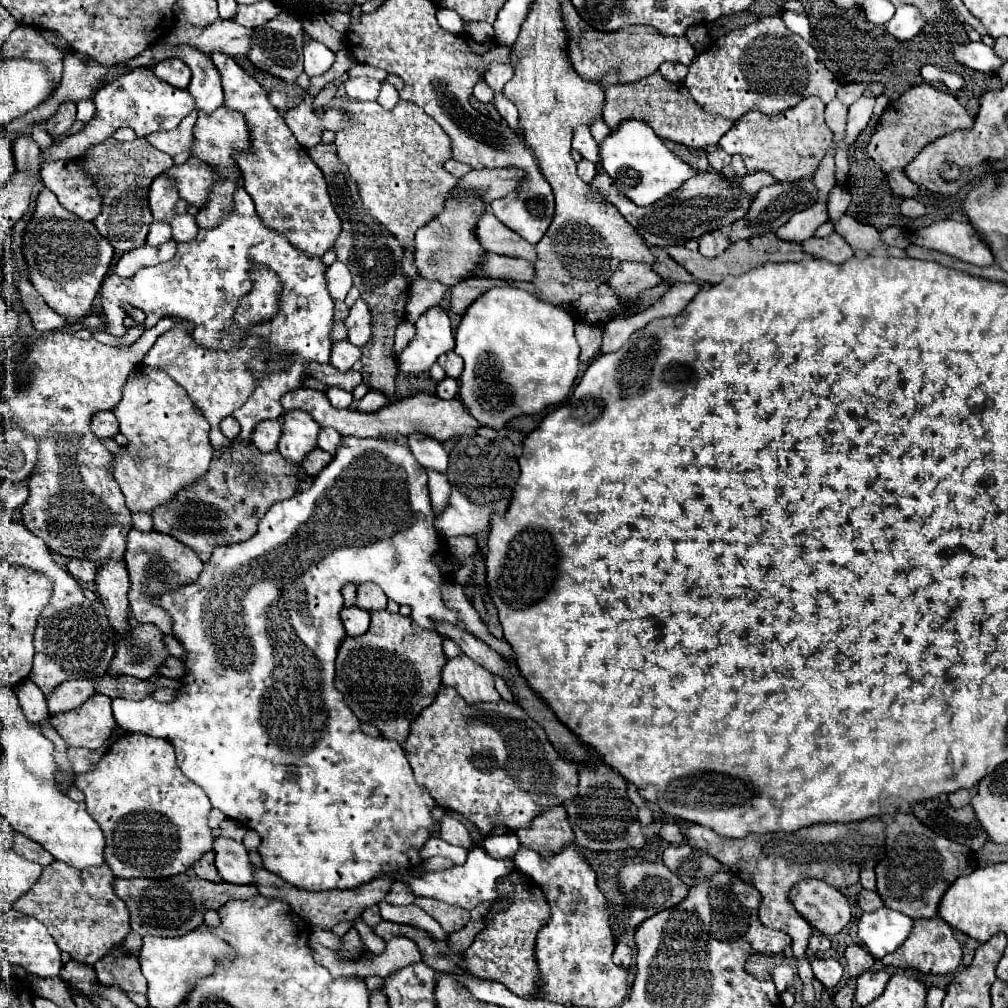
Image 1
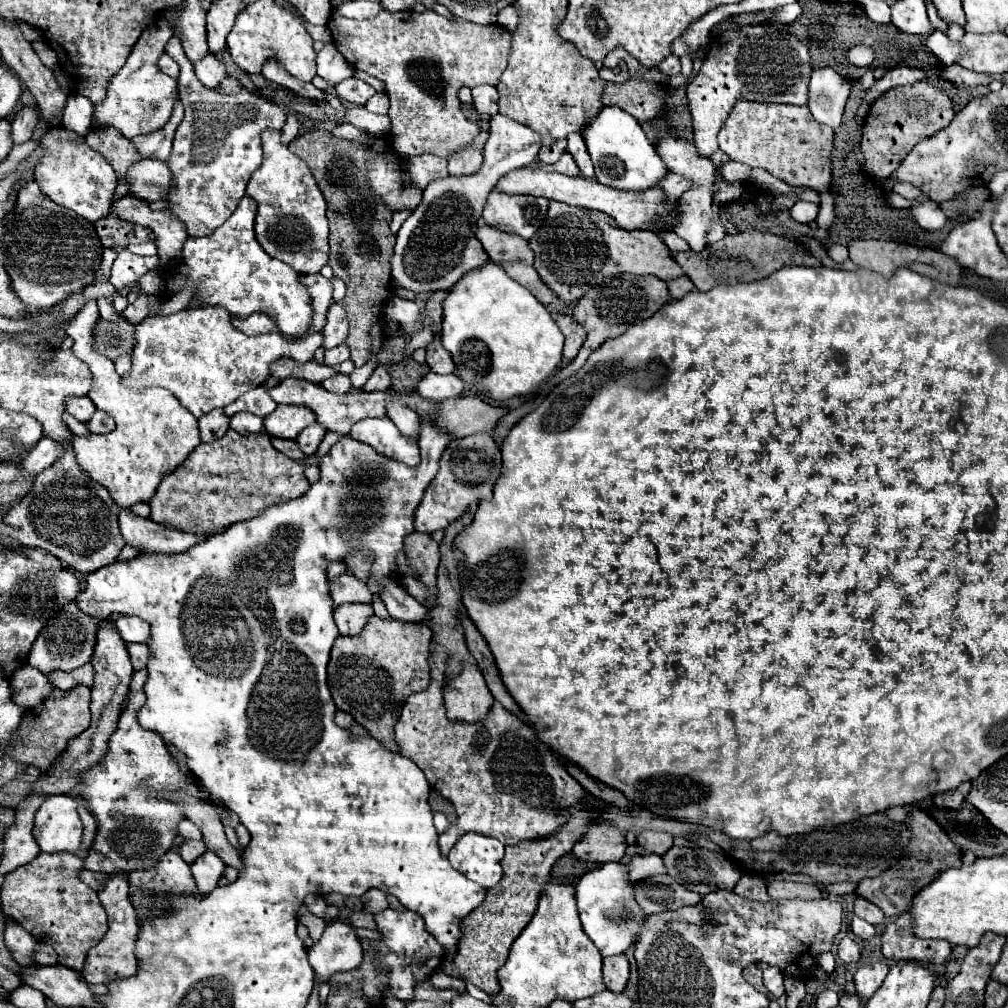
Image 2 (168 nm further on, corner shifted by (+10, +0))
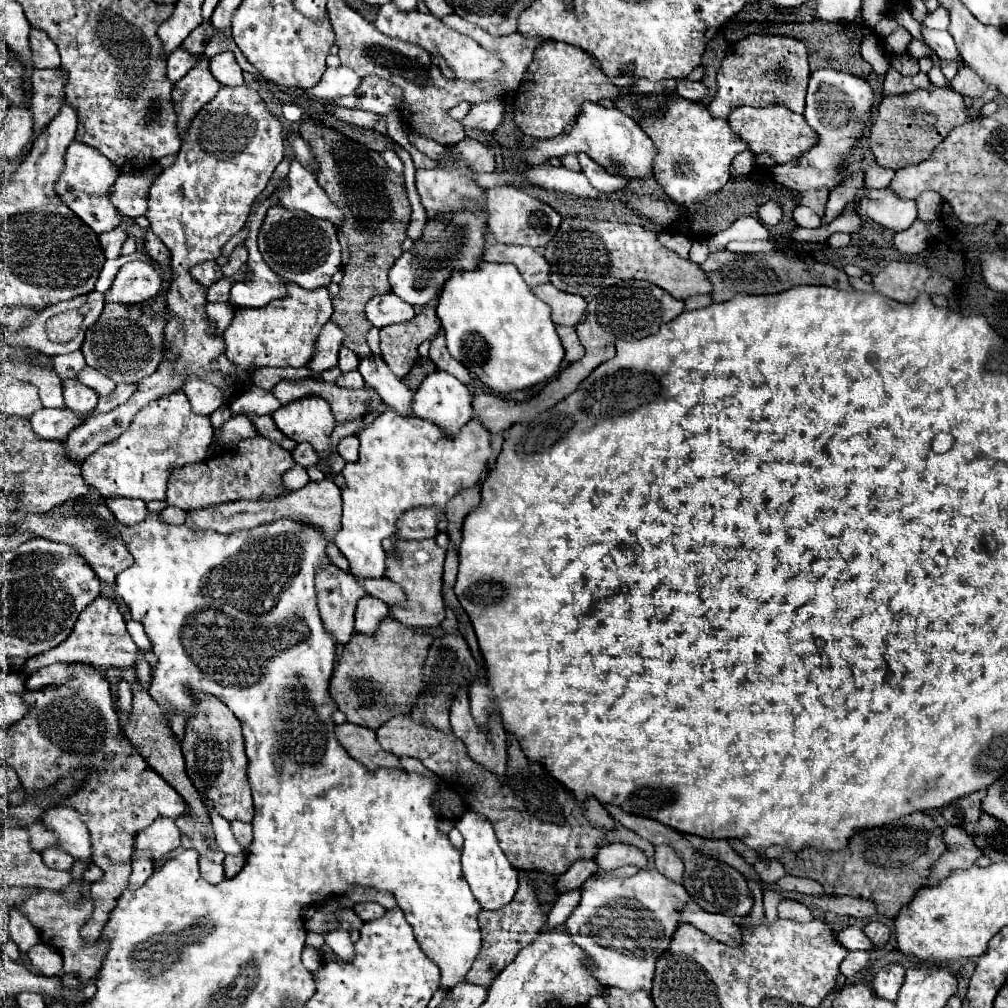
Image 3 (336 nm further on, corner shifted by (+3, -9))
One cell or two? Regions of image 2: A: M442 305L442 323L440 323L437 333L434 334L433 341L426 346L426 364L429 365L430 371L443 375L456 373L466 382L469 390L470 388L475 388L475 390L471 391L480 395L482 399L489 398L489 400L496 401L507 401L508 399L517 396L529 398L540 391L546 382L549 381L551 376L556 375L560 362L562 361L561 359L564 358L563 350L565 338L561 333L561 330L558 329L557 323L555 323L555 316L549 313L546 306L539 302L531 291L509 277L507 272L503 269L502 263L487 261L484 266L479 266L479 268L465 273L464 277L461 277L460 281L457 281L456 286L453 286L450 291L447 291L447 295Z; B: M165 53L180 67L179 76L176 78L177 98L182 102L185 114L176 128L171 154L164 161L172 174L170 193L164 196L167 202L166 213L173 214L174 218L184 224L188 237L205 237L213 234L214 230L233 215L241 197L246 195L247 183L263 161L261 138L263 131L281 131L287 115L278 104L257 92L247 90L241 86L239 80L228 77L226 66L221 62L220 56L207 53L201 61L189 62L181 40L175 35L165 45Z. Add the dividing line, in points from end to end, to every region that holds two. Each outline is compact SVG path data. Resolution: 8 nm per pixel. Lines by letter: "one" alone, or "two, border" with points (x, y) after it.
A: two, border (438, 331), (442, 347), (450, 355), (456, 372)
B: two, border (194, 63), (193, 73), (207, 87), (214, 87), (227, 77)

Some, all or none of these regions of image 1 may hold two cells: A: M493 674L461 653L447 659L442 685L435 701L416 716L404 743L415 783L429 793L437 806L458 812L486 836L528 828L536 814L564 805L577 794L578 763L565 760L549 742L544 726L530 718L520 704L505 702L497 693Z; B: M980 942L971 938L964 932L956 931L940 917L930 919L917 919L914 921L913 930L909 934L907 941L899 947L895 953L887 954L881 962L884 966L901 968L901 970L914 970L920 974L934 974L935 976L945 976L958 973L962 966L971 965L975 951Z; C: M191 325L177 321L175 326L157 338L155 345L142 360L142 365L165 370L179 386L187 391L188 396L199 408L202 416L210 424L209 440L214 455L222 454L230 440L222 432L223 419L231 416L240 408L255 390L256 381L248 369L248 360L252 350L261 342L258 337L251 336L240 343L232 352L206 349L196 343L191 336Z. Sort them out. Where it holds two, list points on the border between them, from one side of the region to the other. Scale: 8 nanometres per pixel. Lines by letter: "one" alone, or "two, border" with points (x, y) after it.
A: two, border (442, 685), (452, 687), (470, 703), (499, 701), (502, 699)
B: two, border (955, 930), (953, 934), (962, 951), (962, 965)
C: one

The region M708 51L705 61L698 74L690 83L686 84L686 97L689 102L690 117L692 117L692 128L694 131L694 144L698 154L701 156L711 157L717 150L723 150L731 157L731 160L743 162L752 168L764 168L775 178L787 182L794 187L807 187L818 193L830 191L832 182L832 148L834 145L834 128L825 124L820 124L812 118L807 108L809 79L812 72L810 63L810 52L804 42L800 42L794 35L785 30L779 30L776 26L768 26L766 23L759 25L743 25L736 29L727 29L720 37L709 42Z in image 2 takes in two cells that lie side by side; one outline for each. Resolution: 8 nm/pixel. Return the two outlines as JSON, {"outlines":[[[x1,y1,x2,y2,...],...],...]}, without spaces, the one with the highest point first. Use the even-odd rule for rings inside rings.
{"outlines":[[[766,23,743,25,736,29,727,29,720,37,709,42,705,61,698,74,686,84,686,97,689,102,690,117,694,131,694,144,698,154,711,157,719,150,718,134,726,118,738,100,749,100,759,103,807,105,809,79,812,72,810,52,804,42,794,35,776,26]],[[738,100,719,130,718,145,732,161,764,168,790,186,807,187,818,193,830,191,834,128,812,118,806,105]]]}

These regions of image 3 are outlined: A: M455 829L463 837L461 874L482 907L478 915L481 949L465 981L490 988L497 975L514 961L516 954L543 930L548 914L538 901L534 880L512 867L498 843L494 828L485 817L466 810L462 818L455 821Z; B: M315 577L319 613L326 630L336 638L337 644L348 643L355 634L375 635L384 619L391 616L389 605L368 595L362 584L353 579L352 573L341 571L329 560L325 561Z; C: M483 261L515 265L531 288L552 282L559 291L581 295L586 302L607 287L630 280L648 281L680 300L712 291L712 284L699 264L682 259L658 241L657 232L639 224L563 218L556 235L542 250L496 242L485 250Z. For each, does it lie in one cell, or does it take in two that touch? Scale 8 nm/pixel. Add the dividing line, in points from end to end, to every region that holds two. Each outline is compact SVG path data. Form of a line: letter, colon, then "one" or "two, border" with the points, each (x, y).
A: two, border (520, 873), (517, 876), (516, 890), (510, 902), (493, 910), (482, 910)
B: two, border (368, 595), (364, 596), (356, 604), (354, 612), (355, 633)
C: two, border (542, 250), (541, 254), (550, 268), (550, 281)

